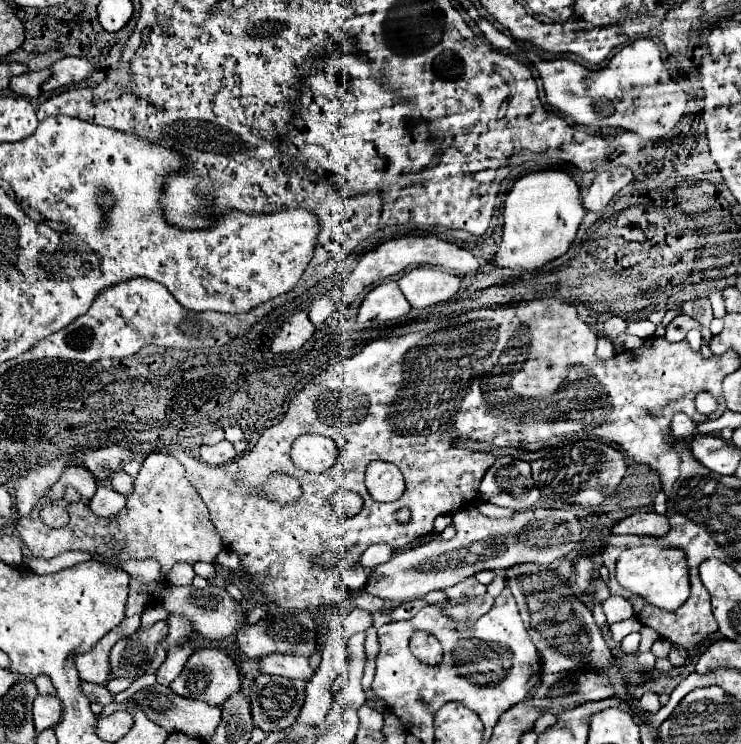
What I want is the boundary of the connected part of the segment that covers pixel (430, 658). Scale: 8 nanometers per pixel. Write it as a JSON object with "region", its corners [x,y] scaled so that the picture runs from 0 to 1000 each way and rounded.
{"region":[[[560,849],[555,855],[555,876],[571,892],[582,892],[582,895],[592,892],[595,882],[598,882],[598,874],[595,874],[595,866],[590,863],[590,858],[576,849]]]}

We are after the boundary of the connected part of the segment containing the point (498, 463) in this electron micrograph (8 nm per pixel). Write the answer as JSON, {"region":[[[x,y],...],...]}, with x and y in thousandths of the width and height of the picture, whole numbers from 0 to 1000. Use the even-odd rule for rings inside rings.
{"region":[[[673,613],[652,640],[646,667],[668,680],[709,688],[722,680],[730,661],[717,642],[714,621],[692,613]]]}

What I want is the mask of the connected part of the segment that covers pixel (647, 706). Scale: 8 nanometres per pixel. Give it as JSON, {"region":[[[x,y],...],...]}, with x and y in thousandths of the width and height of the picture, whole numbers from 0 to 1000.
{"region":[[[870,930],[868,935],[865,935],[865,941],[862,941],[862,952],[865,954],[870,954],[870,957],[876,957],[876,960],[884,960],[889,952],[892,952],[892,946],[889,946],[889,935],[884,933],[884,930]]]}

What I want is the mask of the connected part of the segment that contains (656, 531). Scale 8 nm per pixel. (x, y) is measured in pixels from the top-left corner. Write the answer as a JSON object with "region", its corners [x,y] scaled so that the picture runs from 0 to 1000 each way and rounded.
{"region":[[[857,688],[854,694],[833,702],[827,707],[827,718],[860,718],[860,720],[900,720],[903,699],[887,688]]]}

